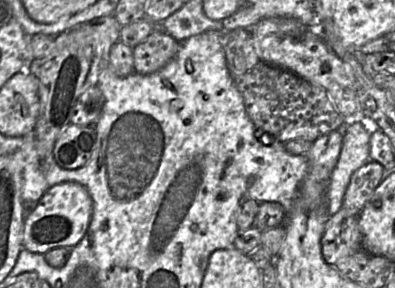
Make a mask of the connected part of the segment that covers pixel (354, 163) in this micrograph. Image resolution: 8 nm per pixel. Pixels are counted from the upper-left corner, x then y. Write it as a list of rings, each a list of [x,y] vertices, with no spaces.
[[[359,122],[346,125],[338,161],[326,189],[327,209],[330,216],[342,208],[343,197],[351,175],[370,159],[371,134]]]

